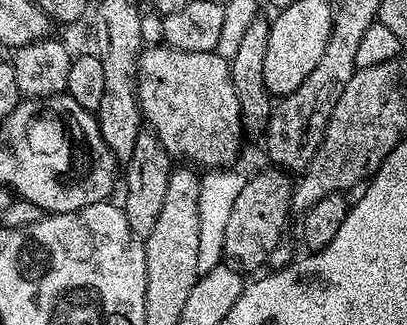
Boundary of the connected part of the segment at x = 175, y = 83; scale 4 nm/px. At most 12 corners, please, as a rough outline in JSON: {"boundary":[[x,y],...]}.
{"boundary":[[146,47],[144,123],[201,170],[236,165],[230,61]]}

